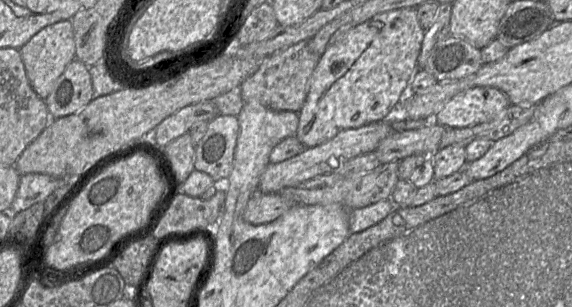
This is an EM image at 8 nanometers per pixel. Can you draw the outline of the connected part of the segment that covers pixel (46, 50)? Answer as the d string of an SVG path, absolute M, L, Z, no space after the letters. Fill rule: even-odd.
M62 20L44 27L19 50L33 90L45 100L55 81L66 66L75 59L75 40L71 20Z

